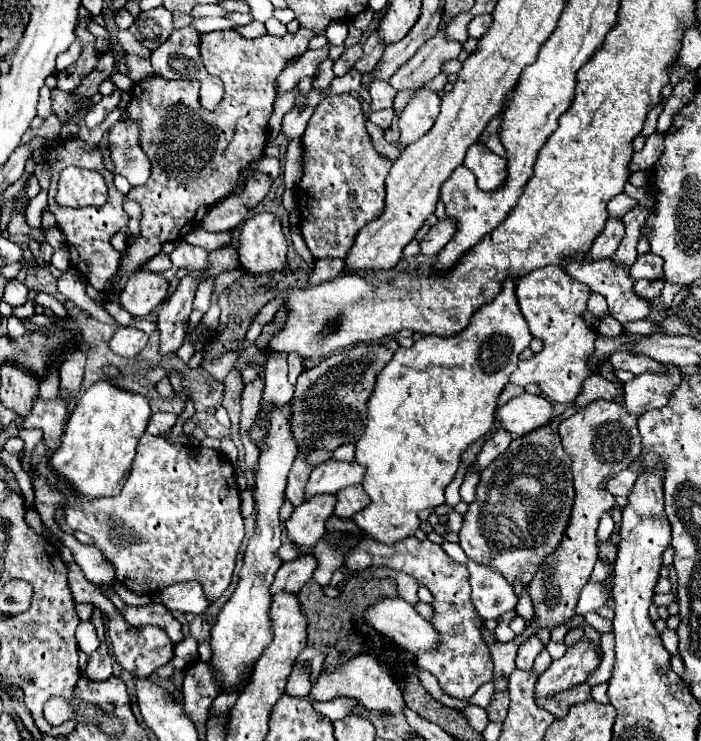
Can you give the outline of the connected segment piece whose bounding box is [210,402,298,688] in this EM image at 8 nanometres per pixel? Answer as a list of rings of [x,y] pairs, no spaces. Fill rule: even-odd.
[[[290,404],[272,408],[264,420],[268,422],[268,434],[264,440],[264,446],[260,448],[258,464],[254,470],[254,502],[256,502],[256,532],[250,538],[246,552],[244,552],[244,564],[240,570],[240,582],[232,594],[232,598],[224,604],[222,612],[218,614],[218,620],[212,628],[212,670],[216,678],[224,680],[224,688],[236,686],[246,674],[254,662],[264,654],[266,646],[272,642],[272,624],[270,624],[270,604],[272,594],[270,586],[274,582],[274,574],[282,566],[282,560],[278,556],[280,542],[280,508],[284,504],[284,490],[288,472],[292,468],[292,462],[298,454],[298,446],[294,444],[294,434],[290,432]]]

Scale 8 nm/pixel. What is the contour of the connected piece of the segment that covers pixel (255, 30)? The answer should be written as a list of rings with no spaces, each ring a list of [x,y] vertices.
[[[257,21],[246,26],[240,26],[236,31],[245,38],[256,38],[267,33],[264,24]]]

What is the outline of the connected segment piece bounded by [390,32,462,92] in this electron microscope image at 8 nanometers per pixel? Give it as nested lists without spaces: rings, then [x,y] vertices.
[[[438,32],[432,40],[428,40],[414,58],[410,58],[392,78],[390,84],[400,90],[420,90],[432,78],[438,76],[440,64],[452,58],[458,58],[462,44],[446,40],[446,32]]]

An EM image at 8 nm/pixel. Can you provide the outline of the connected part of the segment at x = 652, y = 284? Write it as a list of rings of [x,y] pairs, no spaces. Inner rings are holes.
[[[638,280],[634,284],[634,292],[642,296],[644,300],[652,302],[656,296],[660,296],[660,290],[664,286],[664,280]]]

